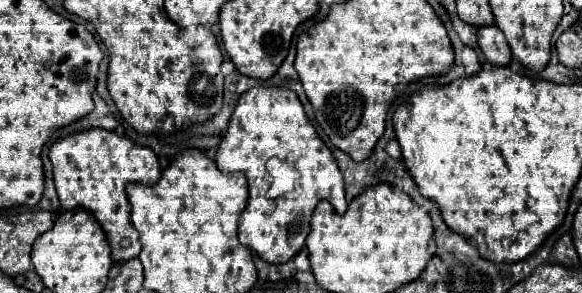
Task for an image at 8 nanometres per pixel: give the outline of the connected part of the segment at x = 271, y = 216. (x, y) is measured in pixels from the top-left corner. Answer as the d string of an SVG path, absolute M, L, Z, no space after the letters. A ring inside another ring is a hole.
M249 89L229 119L229 129L221 139L215 163L221 171L241 171L247 177L249 205L241 213L239 241L255 251L263 261L285 263L305 247L305 239L311 233L311 217L319 201L327 199L339 215L343 215L347 209L345 183L337 161L327 145L317 137L317 131L309 123L299 97L291 89ZM273 155L283 155L283 161L291 163L299 171L299 183L295 189L279 199L265 197L271 185L271 175L265 169L265 161Z

